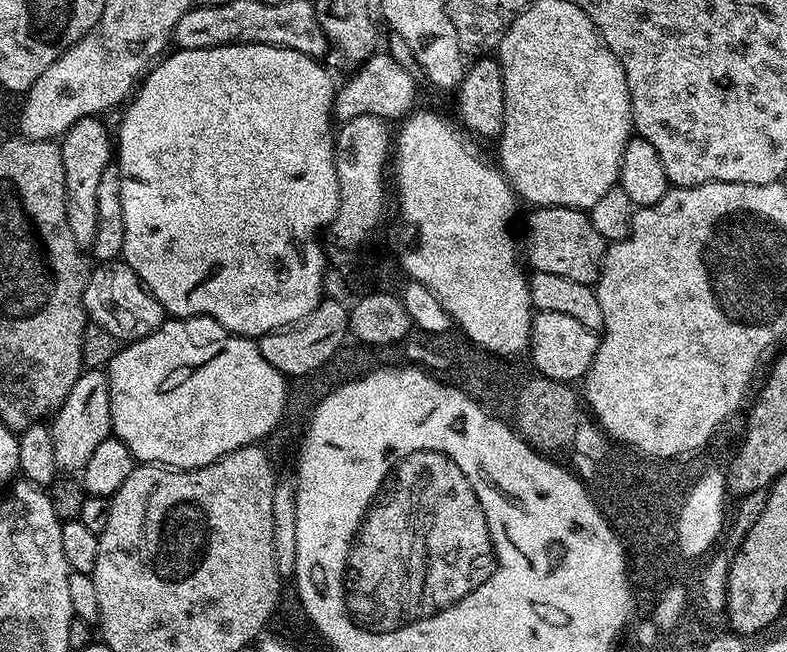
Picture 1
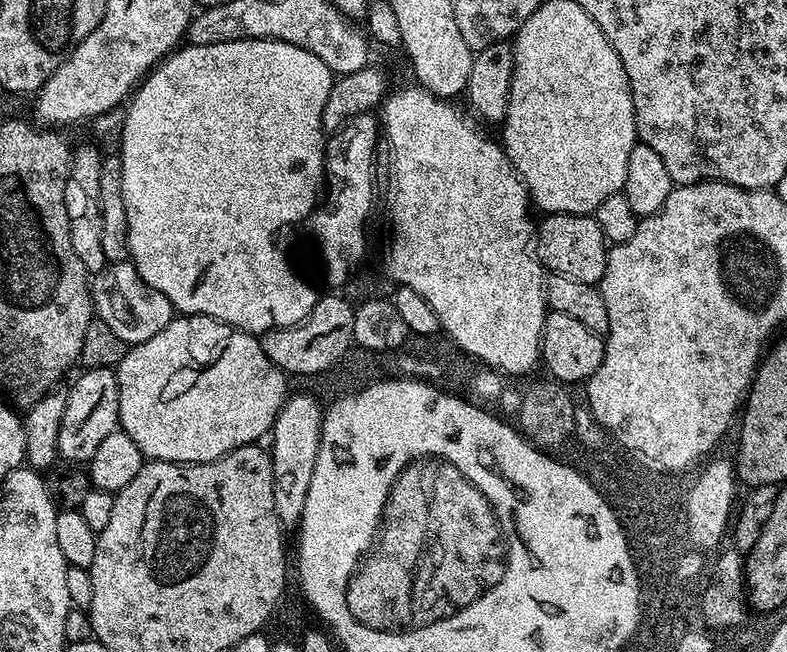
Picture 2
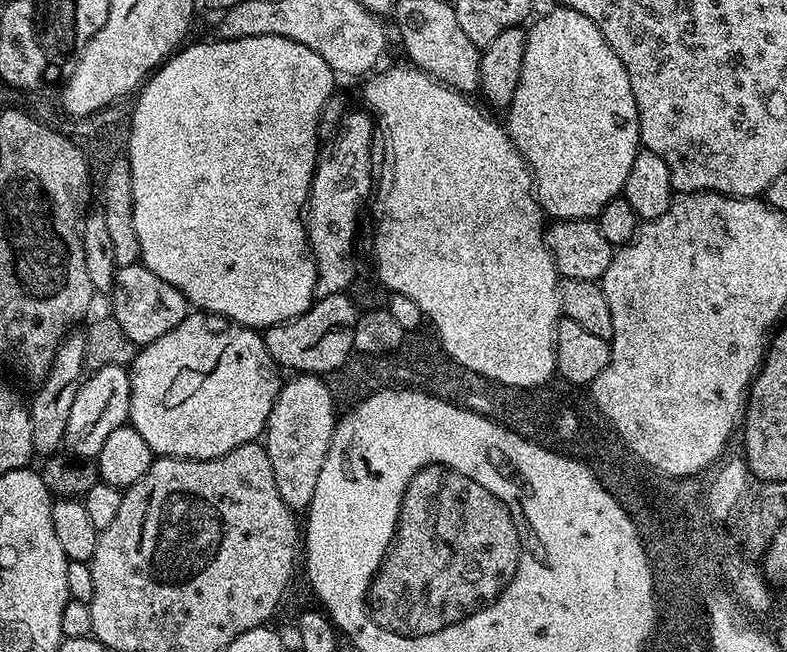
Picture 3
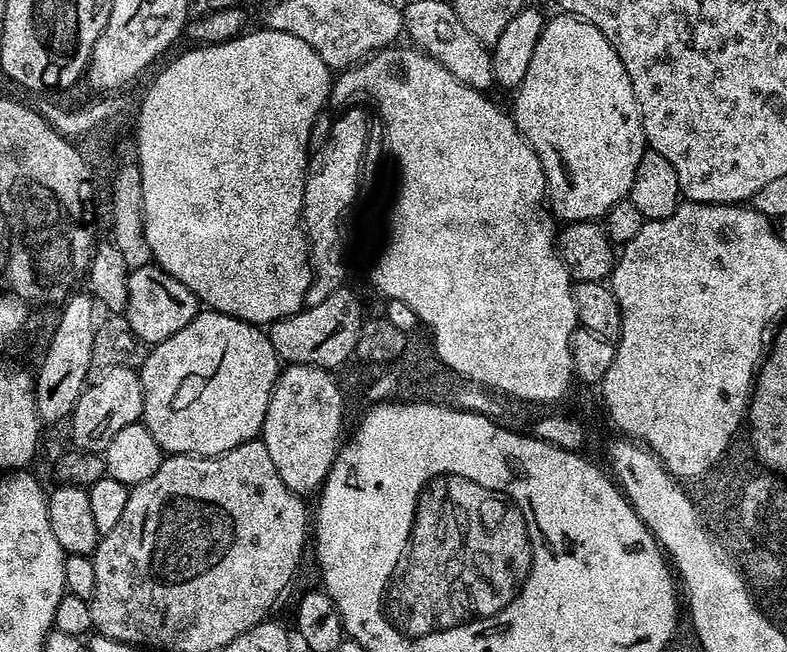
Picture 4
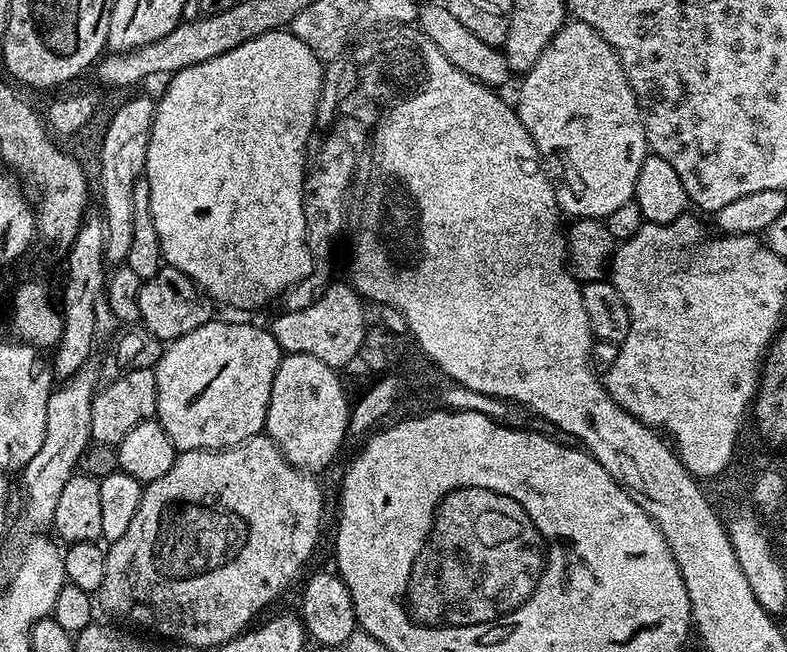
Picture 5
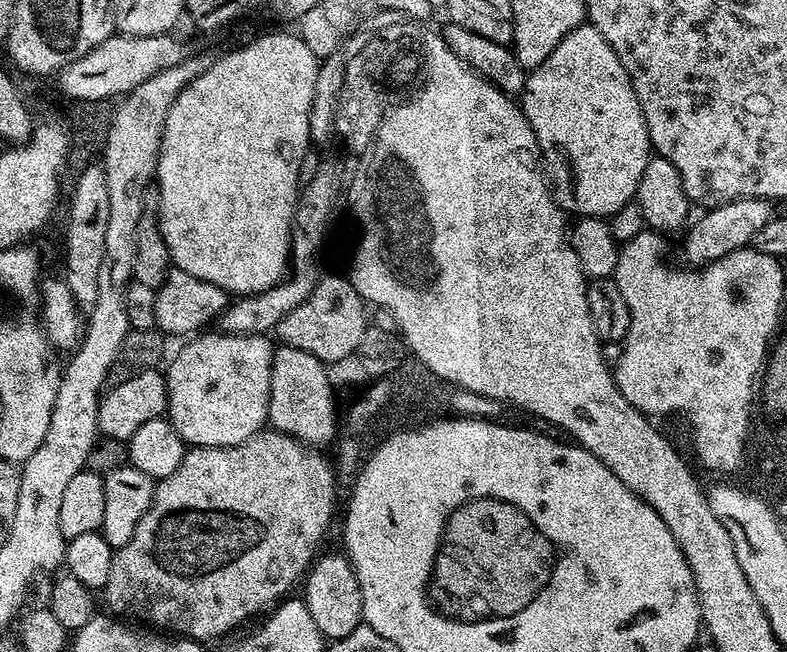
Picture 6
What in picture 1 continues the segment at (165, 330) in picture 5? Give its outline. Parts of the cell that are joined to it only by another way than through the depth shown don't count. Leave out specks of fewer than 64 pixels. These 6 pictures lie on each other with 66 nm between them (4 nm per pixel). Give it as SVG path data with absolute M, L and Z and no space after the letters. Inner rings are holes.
M100 262L89 271L84 291L84 311L91 323L102 326L102 330L110 330L110 334L121 342L149 336L166 319L164 307L148 293L131 266L123 262Z

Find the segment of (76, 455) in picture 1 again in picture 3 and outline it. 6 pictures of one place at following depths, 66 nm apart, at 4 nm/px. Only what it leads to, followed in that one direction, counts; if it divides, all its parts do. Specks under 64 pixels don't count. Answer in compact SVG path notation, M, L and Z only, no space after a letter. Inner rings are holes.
M102 366L102 370L91 373L81 383L78 394L74 398L74 406L70 406L70 422L66 422L64 444L73 444L80 454L95 454L102 450L102 442L110 438L110 433L129 423L130 410L130 378L125 366Z

